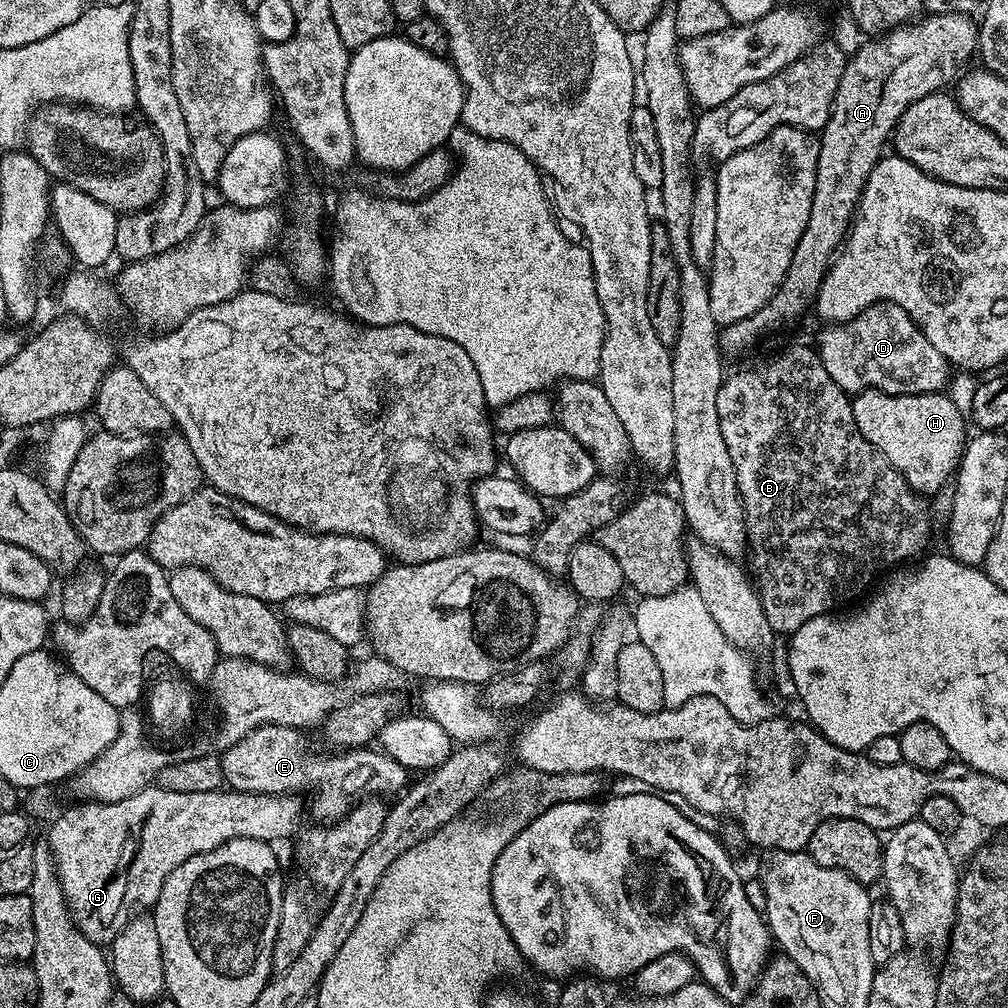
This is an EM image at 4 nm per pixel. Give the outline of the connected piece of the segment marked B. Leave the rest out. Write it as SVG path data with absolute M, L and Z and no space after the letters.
M796 344L793 348L786 349L781 356L774 357L769 364L764 364L753 372L736 372L733 376L731 373L718 390L718 426L722 426L722 439L726 442L726 450L730 452L730 462L734 464L740 501L744 507L750 556L752 552L750 572L754 577L754 587L756 593L760 595L766 622L770 624L773 632L791 634L806 626L810 618L829 615L833 609L840 606L835 604L840 604L843 600L855 601L857 599L855 596L868 583L871 585L885 570L903 565L925 551L923 548L928 544L928 535L932 532L932 524L934 525L925 497L915 492L906 482L906 478L902 478L902 474L894 470L892 463L873 444L866 442L866 438L862 438L854 422L849 393L843 392L834 382L834 378L826 374L826 366L822 366L822 358L815 347L807 348L804 344Z

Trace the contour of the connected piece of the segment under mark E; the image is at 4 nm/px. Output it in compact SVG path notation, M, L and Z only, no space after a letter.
M274 724L258 726L252 733L246 734L241 741L235 742L234 746L219 753L224 784L234 792L260 793L266 796L304 794L304 791L308 791L312 795L312 816L316 819L313 821L321 825L341 820L351 810L352 805L367 793L364 792L367 788L372 791L369 793L373 797L388 798L391 792L403 793L410 784L409 769L403 768L401 764L394 762L394 758L390 758L375 747L365 746L337 752L328 750L328 753L308 752L308 744L300 736L303 736L301 729L290 726Z

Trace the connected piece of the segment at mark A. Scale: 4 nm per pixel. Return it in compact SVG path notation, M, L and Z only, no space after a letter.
M960 12L925 15L907 26L893 28L879 38L869 39L848 56L832 113L819 133L818 170L814 178L814 202L810 202L810 222L798 238L798 250L782 286L750 318L720 328L720 350L725 357L748 352L763 336L792 324L813 307L824 275L832 267L860 207L860 196L874 166L885 155L886 145L896 131L902 114L918 98L947 89L961 75L964 63L978 52L978 24Z

